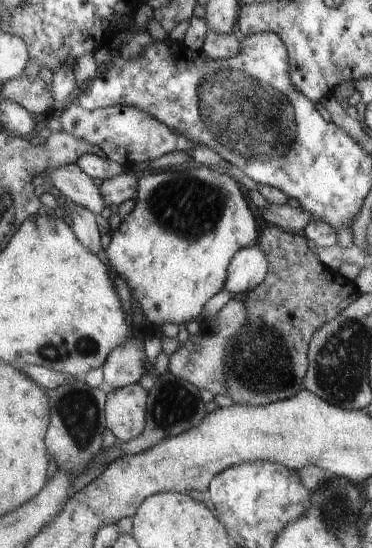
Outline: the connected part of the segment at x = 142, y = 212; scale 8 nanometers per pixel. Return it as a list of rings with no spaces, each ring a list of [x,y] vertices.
[[[195,161],[164,166],[157,173],[139,179],[134,209],[111,233],[106,255],[116,275],[126,279],[131,297],[139,303],[146,323],[162,327],[166,323],[188,324],[200,317],[204,304],[224,289],[229,263],[239,249],[258,239],[256,217],[242,193],[242,187],[228,175],[216,173]]]

